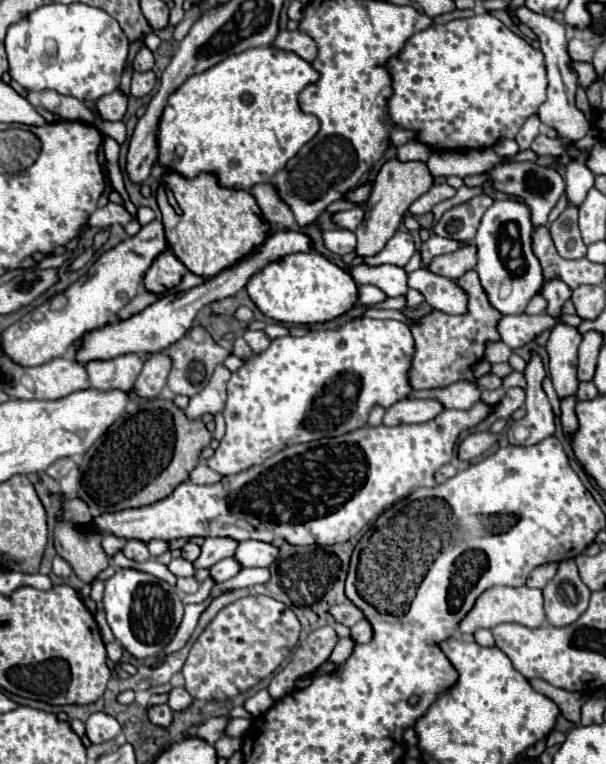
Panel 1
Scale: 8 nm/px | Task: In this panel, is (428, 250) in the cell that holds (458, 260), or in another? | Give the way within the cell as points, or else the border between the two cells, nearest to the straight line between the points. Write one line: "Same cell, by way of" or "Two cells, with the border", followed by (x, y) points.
Two cells, with the border (428, 267), (433, 262), (433, 259), (435, 257), (446, 255), (447, 253), (453, 253), (453, 251), (457, 251), (459, 247), (464, 247), (467, 243)

